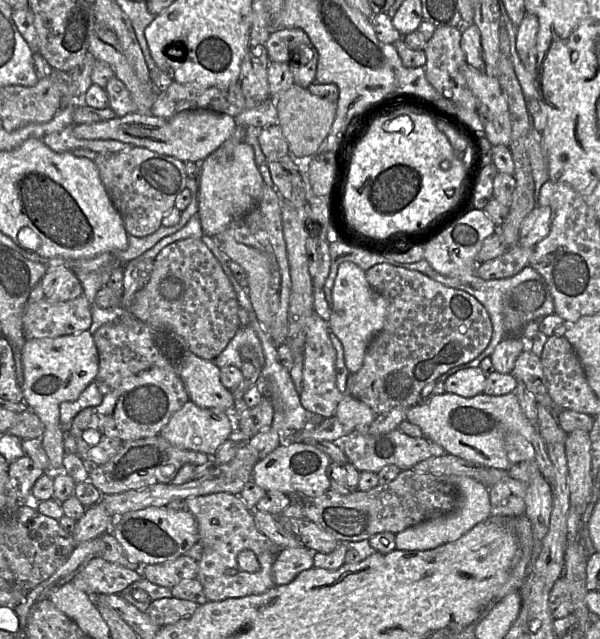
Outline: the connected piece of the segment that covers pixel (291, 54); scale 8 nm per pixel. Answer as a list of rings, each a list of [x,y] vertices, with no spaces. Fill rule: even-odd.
[[[275,28],[267,40],[267,53],[270,62],[290,63],[306,56],[309,47],[314,47],[307,34],[300,28]]]

